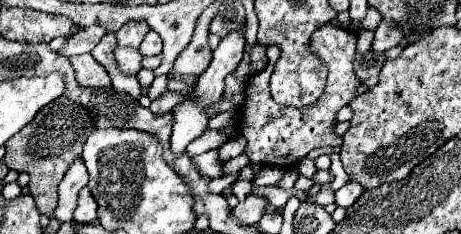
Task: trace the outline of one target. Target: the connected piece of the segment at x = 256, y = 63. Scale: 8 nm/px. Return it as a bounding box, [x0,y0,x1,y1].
[250,43,266,73]

